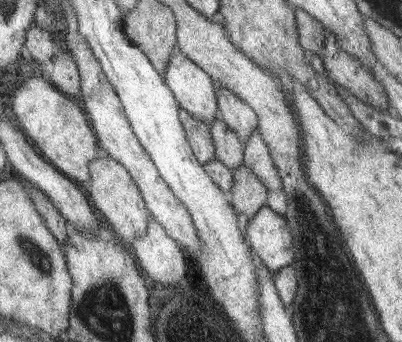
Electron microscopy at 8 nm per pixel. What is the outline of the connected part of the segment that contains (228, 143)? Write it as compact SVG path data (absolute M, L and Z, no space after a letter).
M182 51L172 57L168 73L166 73L166 81L168 81L170 89L174 91L174 95L178 97L182 109L190 111L196 119L208 123L212 145L214 145L214 159L222 161L228 169L238 169L240 165L244 165L244 145L240 143L240 137L236 137L236 131L228 129L228 125L222 123L222 115L218 115L218 121L212 121L214 113L216 113L216 99L218 97L214 97L214 81L210 81L210 79L212 77L208 77L206 71Z

